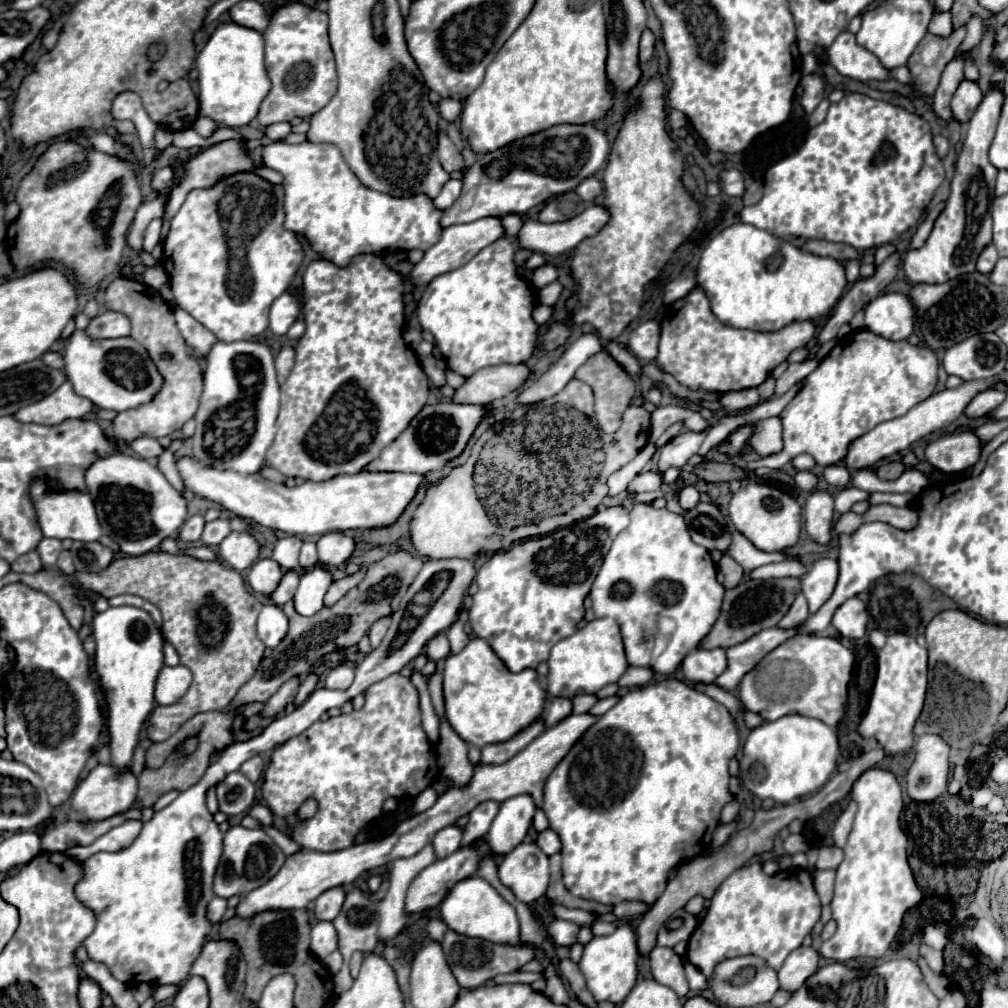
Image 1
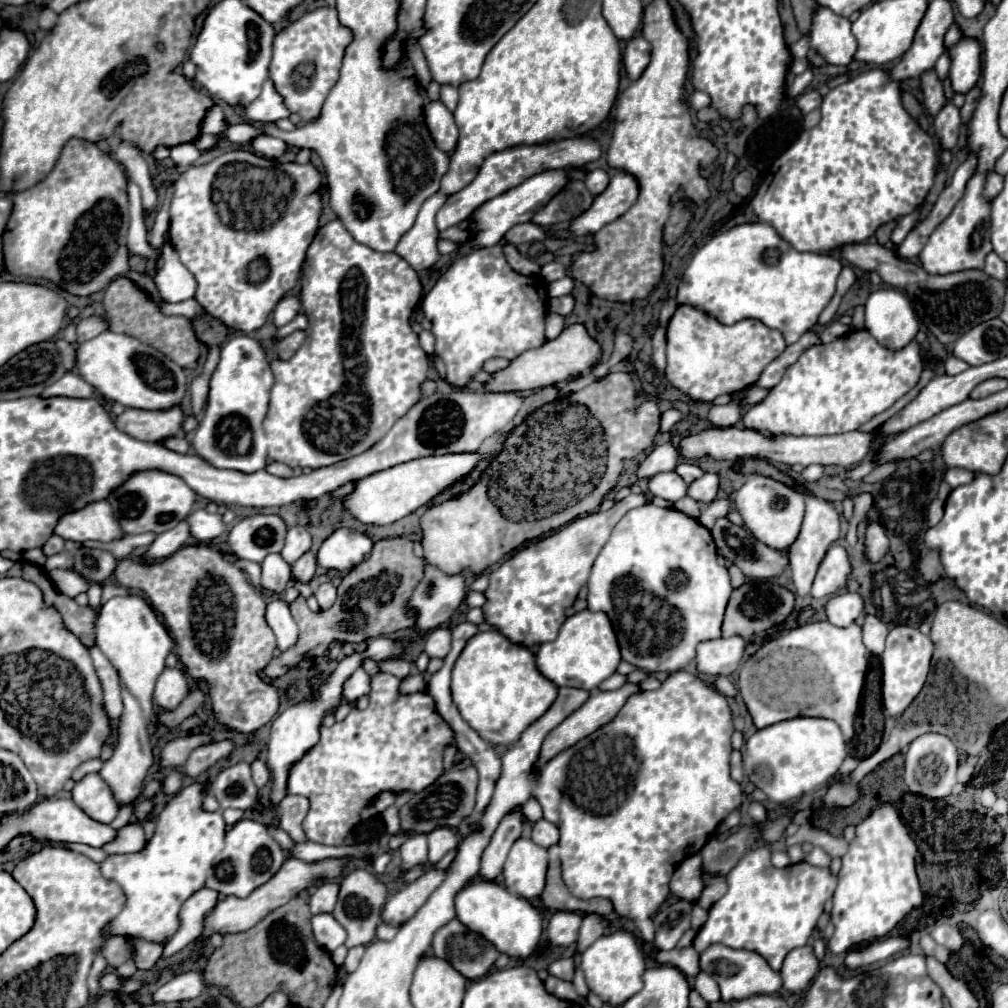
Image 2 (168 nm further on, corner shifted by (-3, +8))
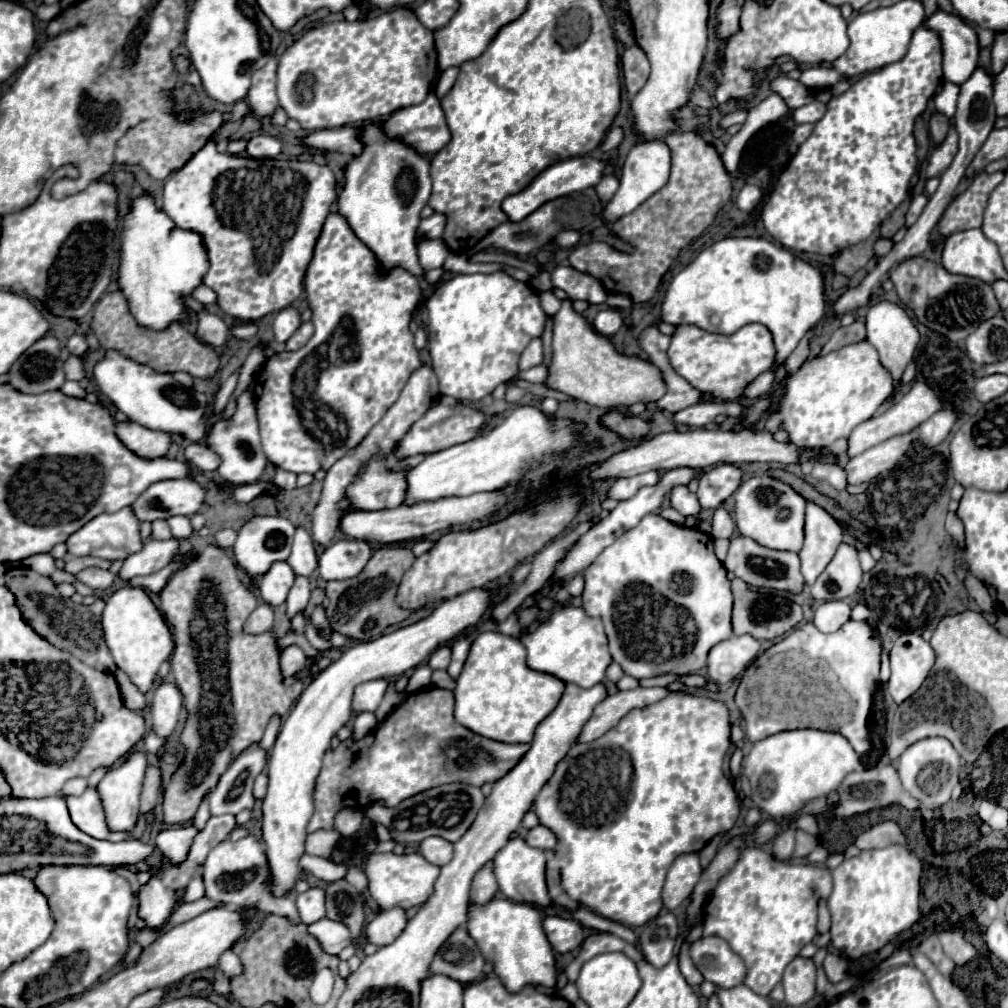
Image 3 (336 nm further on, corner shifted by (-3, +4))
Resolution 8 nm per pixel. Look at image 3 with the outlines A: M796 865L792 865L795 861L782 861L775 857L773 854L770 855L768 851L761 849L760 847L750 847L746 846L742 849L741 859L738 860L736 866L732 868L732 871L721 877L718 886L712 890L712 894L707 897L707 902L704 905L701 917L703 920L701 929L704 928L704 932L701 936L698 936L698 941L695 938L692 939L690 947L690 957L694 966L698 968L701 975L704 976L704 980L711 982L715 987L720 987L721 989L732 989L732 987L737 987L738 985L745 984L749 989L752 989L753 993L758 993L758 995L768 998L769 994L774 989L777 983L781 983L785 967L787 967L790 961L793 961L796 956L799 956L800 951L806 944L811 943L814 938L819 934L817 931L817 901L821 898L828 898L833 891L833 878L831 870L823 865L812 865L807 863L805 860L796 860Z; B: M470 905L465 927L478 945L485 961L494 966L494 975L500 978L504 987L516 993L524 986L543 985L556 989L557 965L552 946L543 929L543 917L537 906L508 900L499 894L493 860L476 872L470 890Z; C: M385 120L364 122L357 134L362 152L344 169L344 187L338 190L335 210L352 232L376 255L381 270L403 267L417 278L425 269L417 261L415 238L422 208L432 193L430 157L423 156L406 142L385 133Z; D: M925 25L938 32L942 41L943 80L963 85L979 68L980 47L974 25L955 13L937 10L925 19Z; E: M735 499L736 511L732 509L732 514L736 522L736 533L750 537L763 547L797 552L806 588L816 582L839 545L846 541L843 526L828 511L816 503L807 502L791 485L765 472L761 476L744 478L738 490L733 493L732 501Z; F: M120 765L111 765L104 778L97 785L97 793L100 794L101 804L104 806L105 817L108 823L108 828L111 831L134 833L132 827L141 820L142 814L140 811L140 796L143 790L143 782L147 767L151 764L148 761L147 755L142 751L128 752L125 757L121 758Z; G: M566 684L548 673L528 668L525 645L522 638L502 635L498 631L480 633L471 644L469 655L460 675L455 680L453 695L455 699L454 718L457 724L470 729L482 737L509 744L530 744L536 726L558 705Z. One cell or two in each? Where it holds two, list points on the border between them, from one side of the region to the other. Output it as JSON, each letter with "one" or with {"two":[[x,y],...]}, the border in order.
{"A":{"two":[[700,936],[717,935],[727,943],[741,958],[746,967],[744,983]]},"B":{"two":[[499,894],[483,903],[470,902]]},"C":"one","D":"one","E":{"two":[[807,502],[804,508],[804,536],[798,552]]},"F":"one","G":"one"}

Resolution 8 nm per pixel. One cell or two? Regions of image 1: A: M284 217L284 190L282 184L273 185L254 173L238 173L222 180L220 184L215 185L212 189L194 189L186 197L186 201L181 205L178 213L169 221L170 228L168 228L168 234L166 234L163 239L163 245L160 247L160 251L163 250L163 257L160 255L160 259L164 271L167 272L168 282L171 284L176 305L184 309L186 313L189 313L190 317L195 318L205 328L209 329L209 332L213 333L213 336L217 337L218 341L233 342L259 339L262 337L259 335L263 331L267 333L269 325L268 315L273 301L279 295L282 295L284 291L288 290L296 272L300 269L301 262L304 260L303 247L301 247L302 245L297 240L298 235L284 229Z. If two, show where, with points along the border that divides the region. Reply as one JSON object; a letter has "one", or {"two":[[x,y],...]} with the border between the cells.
{"A":"one"}

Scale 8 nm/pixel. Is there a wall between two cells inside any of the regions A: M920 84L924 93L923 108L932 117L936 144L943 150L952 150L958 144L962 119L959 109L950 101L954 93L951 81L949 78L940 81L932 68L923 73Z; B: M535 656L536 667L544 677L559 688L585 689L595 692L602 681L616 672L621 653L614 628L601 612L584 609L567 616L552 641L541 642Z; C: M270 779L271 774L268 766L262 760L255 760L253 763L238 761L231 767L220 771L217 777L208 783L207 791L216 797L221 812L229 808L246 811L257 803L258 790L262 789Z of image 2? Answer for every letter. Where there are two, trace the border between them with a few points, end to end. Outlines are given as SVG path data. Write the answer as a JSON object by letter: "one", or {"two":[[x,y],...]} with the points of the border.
{"A":{"two":[[943,82],[942,88],[946,101],[943,107],[932,117]]},"B":"one","C":{"two":[[251,763],[251,776],[253,783],[258,789]]}}

